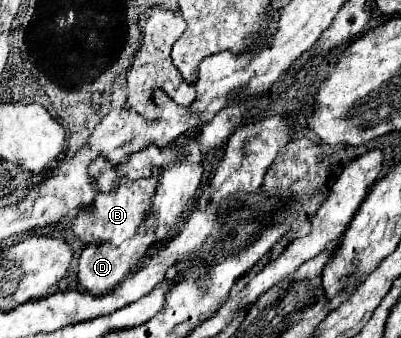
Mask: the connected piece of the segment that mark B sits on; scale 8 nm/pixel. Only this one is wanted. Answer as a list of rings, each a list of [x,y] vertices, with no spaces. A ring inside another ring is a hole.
[[[149,177],[149,179],[137,179],[137,181],[129,181],[129,179],[119,179],[115,183],[115,189],[111,193],[99,193],[93,201],[93,215],[87,213],[79,213],[75,217],[75,221],[71,223],[71,231],[73,235],[83,241],[85,245],[95,243],[95,245],[113,245],[119,247],[123,241],[131,239],[137,235],[139,225],[145,217],[145,209],[151,203],[151,197],[155,193],[157,187],[157,177]]]

